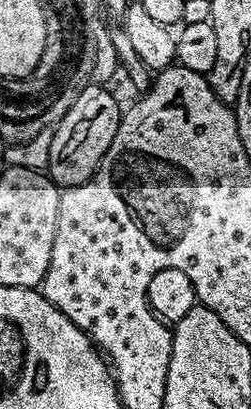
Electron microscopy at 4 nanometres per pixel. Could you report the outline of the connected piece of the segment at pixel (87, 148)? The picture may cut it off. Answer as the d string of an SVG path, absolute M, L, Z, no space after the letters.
M99 84L87 86L81 96L73 100L73 108L69 108L69 112L66 112L50 135L46 173L51 181L60 188L88 182L101 164L105 152L109 152L113 136L117 136L120 117L120 110L106 88Z

